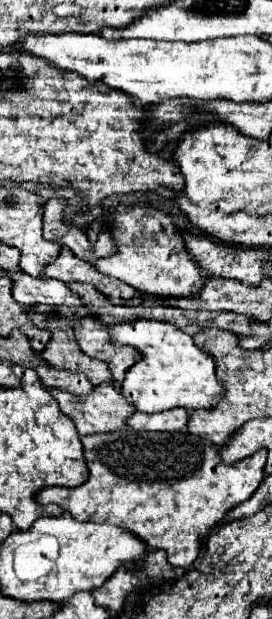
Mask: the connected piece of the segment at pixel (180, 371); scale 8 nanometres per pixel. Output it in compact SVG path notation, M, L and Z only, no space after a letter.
M133 320L110 325L111 342L115 346L130 345L139 350L141 362L133 364L123 380L121 394L139 412L163 412L169 408L213 408L225 394L221 382L215 378L213 358L199 350L191 336L181 332L177 326L155 320Z

